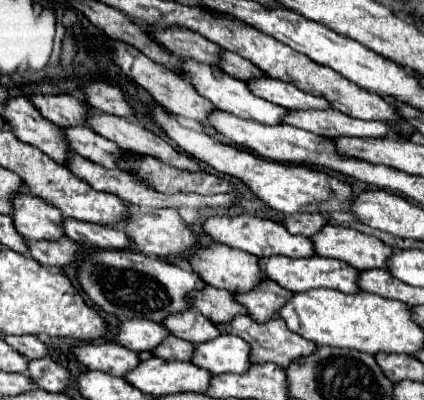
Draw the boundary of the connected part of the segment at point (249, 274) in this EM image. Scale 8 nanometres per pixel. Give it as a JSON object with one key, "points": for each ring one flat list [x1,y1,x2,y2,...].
{"points":[[222,244,196,248,188,256,188,264,208,286,228,292,246,292,264,280,256,256]]}

